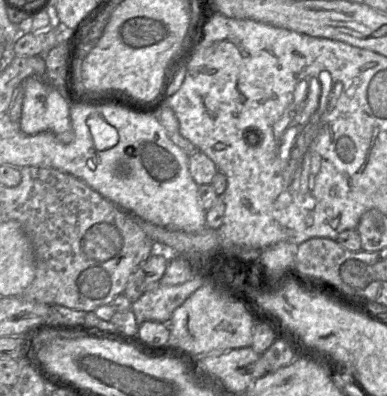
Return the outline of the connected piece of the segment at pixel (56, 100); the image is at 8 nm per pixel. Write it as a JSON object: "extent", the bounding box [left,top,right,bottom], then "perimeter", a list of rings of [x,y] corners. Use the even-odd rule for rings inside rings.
{"extent":[19,77,74,144],"perimeter":[[[28,77],[21,84],[24,87],[19,129],[26,135],[36,135],[42,132],[52,132],[63,144],[74,140],[70,121],[71,98],[62,95],[56,88],[42,78]]]}

